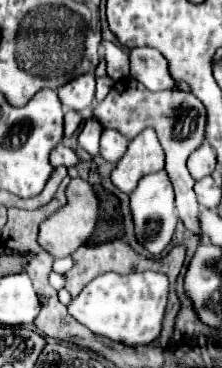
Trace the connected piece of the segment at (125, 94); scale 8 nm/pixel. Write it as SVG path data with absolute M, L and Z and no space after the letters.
M124 78L124 80L114 84L110 94L102 102L96 104L94 114L102 122L104 128L114 128L130 140L134 136L138 136L148 126L156 130L156 134L162 142L162 148L166 152L166 172L168 172L168 176L174 184L178 214L180 214L180 218L182 218L182 222L186 224L188 230L198 232L198 228L200 228L200 224L198 224L198 202L196 202L196 194L194 194L194 188L192 188L194 178L190 176L190 172L186 168L186 160L204 140L206 108L202 106L202 102L194 94L178 90L178 88L170 88L170 90L162 90L162 92L150 92L138 80Z

